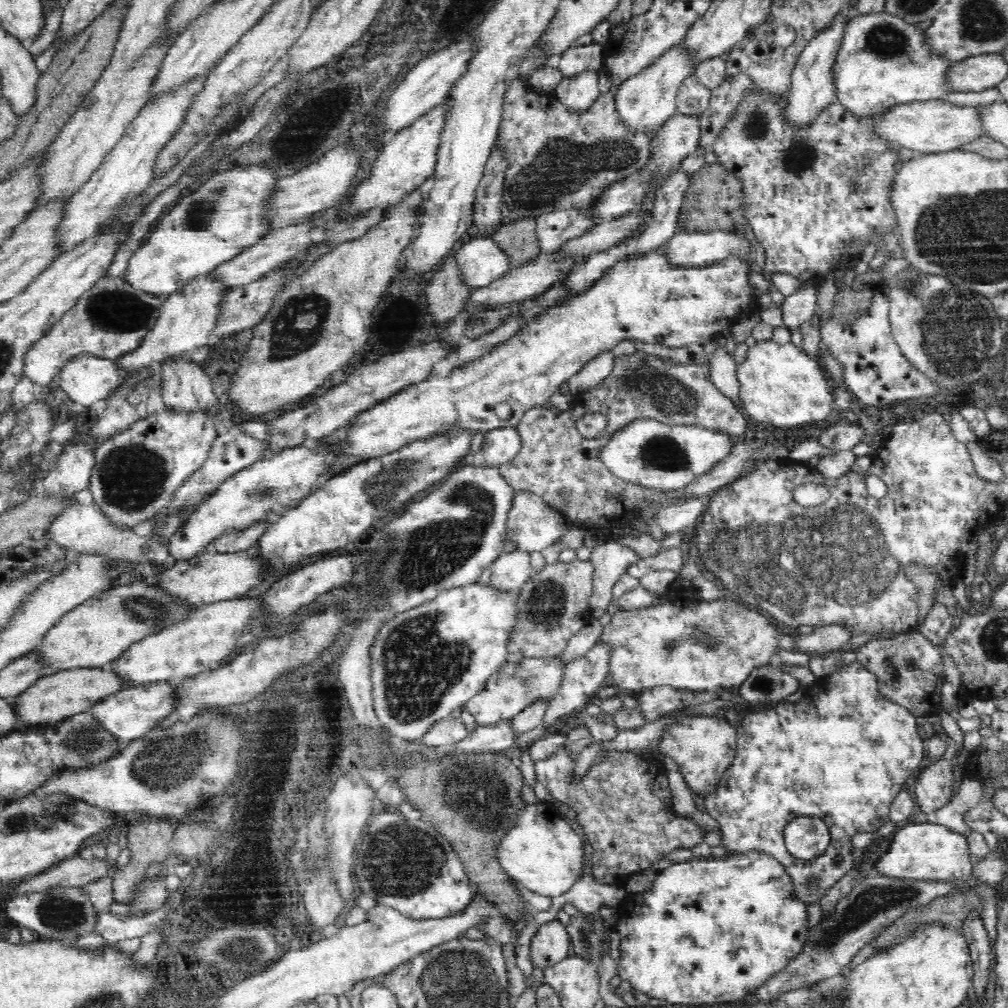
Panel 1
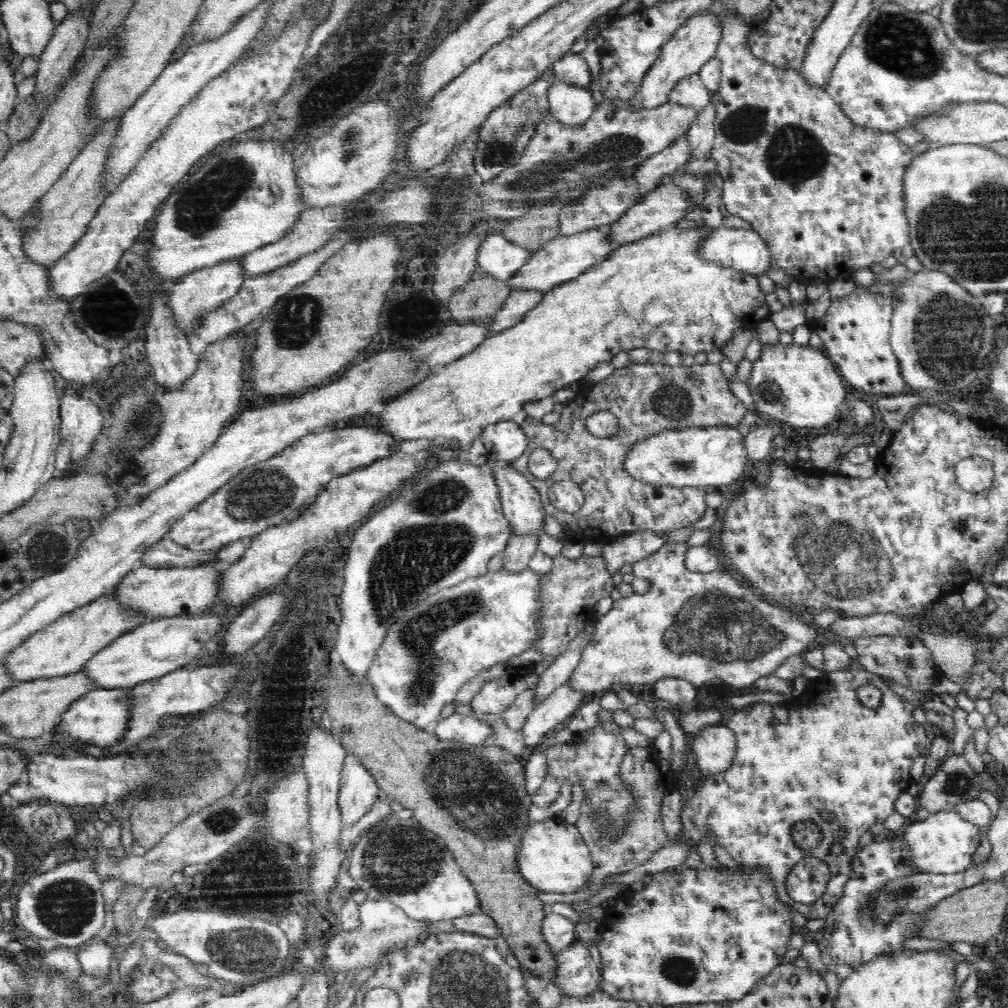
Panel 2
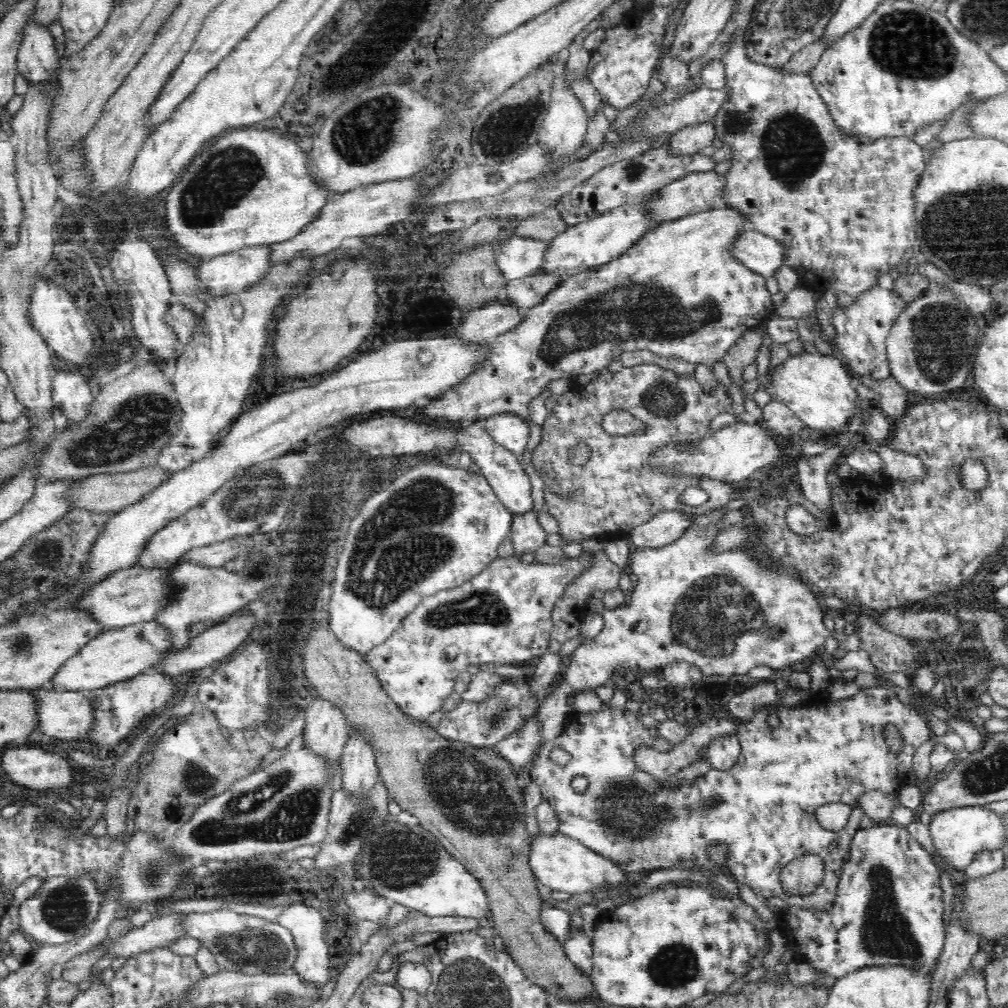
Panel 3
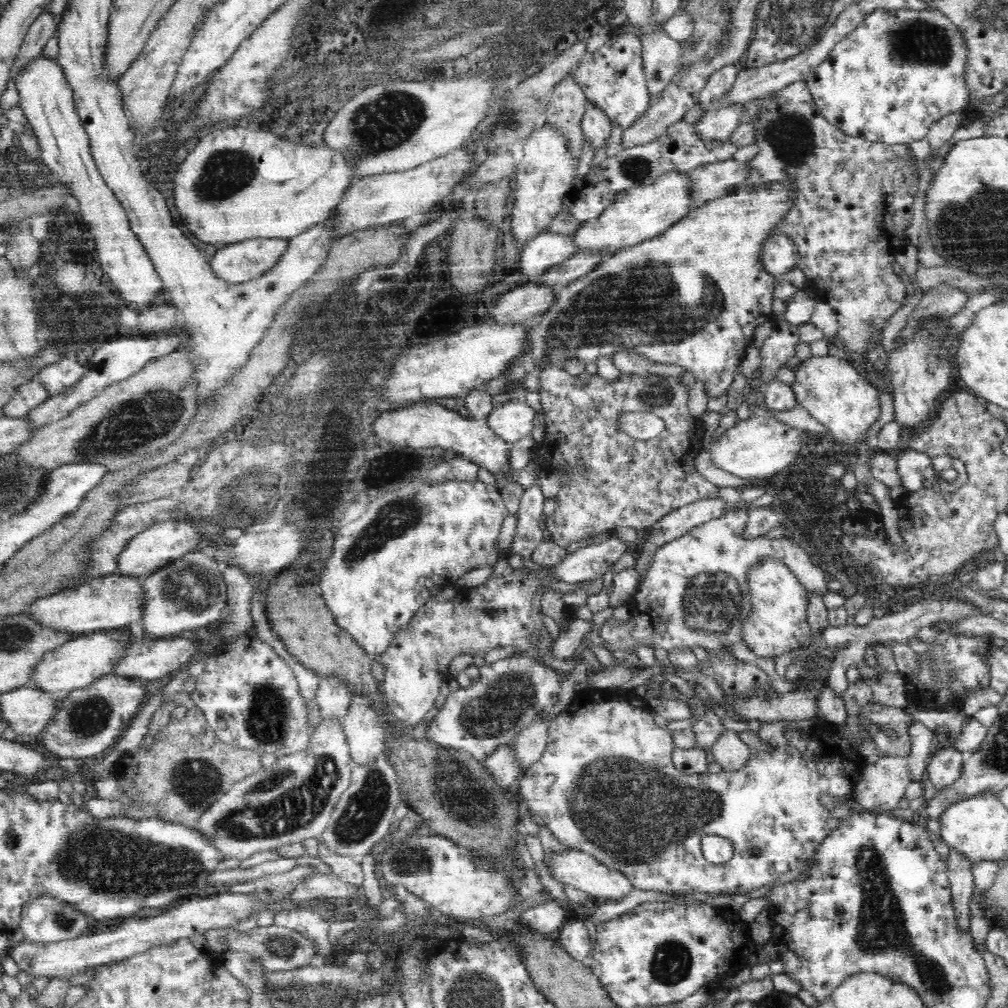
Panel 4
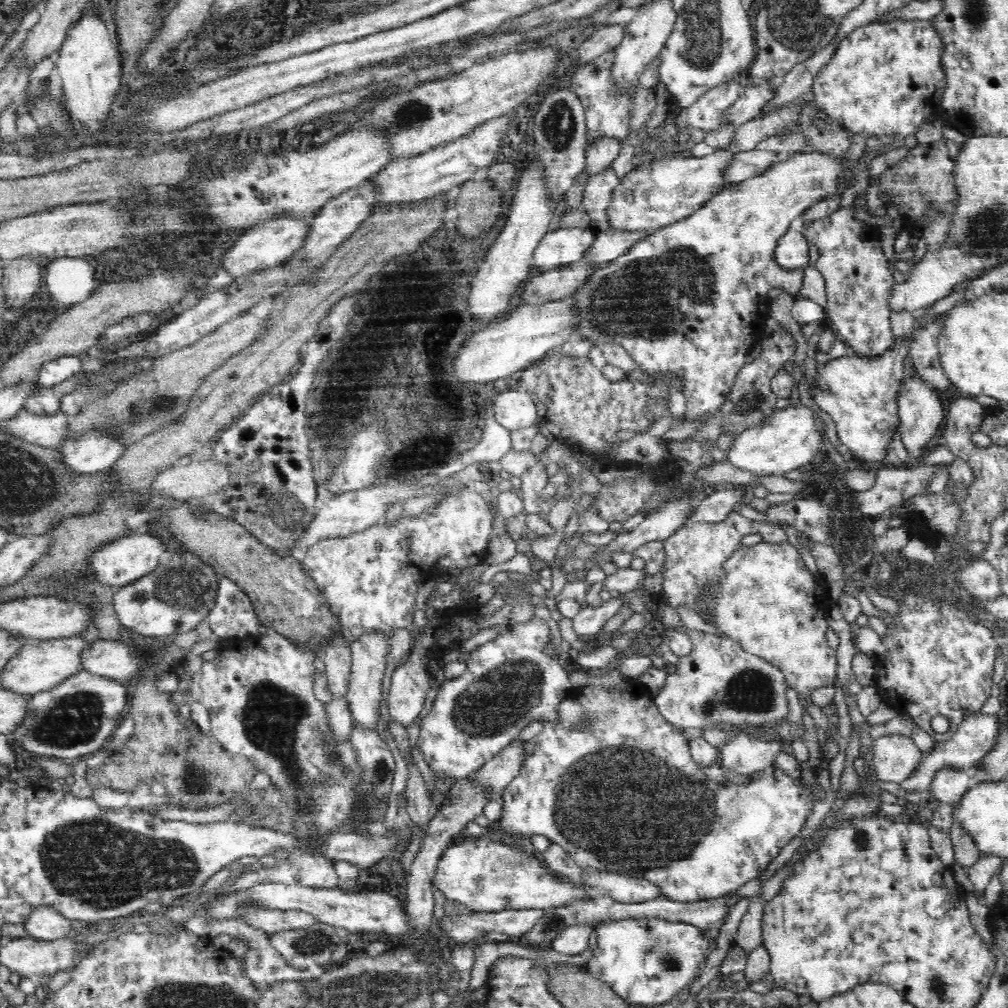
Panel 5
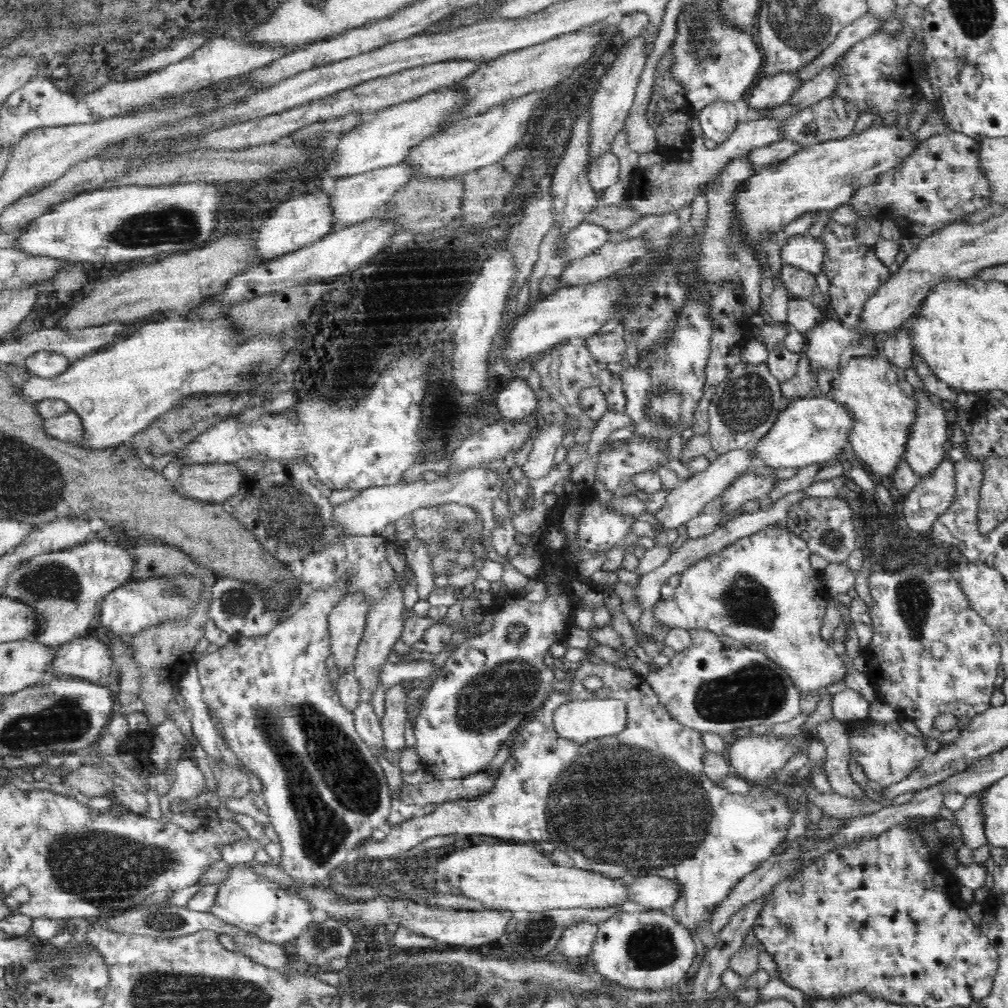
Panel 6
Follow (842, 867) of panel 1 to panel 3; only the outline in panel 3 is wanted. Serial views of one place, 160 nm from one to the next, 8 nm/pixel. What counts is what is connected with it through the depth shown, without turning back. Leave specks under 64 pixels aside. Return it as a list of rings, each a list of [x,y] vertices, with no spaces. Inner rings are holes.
[[[881,685],[862,688],[858,694],[854,694],[852,698],[846,698],[846,700],[842,700],[842,702],[838,702],[838,704],[830,704],[827,702],[826,696],[826,698],[820,700],[820,706],[818,706],[818,704],[812,704],[812,706],[809,707],[803,705],[796,705],[794,707],[781,705],[780,707],[776,707],[776,710],[776,714],[780,718],[780,724],[778,724],[778,726],[770,726],[770,724],[768,724],[768,716],[770,714],[769,708],[766,706],[761,707],[760,710],[755,710],[751,720],[745,721],[740,718],[735,719],[736,725],[738,725],[738,728],[736,728],[738,729],[736,735],[740,741],[742,752],[740,758],[738,758],[738,762],[736,762],[732,768],[725,771],[711,769],[708,773],[700,774],[697,779],[690,781],[690,784],[680,784],[680,786],[670,788],[668,782],[656,780],[654,775],[640,770],[637,760],[634,759],[634,754],[636,754],[638,749],[652,748],[652,746],[654,746],[656,738],[660,738],[660,731],[658,731],[658,728],[647,728],[636,717],[636,713],[628,711],[625,707],[614,708],[614,706],[610,706],[610,704],[602,703],[602,706],[600,706],[598,710],[590,711],[589,713],[583,713],[582,711],[573,712],[569,716],[569,719],[564,724],[565,727],[561,730],[561,733],[552,740],[552,744],[554,744],[556,748],[562,748],[562,750],[570,756],[570,761],[562,766],[562,764],[552,762],[548,754],[535,756],[532,760],[532,769],[530,770],[531,782],[537,784],[540,795],[542,795],[542,801],[554,809],[554,813],[558,818],[558,833],[576,840],[579,844],[584,845],[584,847],[597,852],[598,855],[612,861],[614,865],[622,869],[622,873],[624,873],[624,877],[626,877],[625,881],[628,884],[642,886],[644,880],[646,880],[652,872],[675,868],[676,864],[684,862],[684,864],[692,864],[694,867],[696,864],[700,866],[698,870],[702,872],[702,875],[708,878],[710,885],[715,886],[715,883],[713,883],[714,878],[720,876],[720,874],[725,874],[725,872],[720,865],[716,865],[708,860],[708,857],[706,857],[706,847],[708,847],[708,844],[722,842],[730,847],[730,863],[727,865],[729,868],[729,875],[734,877],[734,880],[736,880],[738,884],[752,888],[758,898],[770,899],[776,897],[786,901],[789,905],[807,909],[811,909],[812,907],[816,909],[826,909],[830,906],[831,901],[834,898],[843,858],[847,855],[847,850],[850,847],[852,838],[854,838],[854,834],[860,829],[861,819],[864,813],[862,813],[862,809],[856,807],[858,797],[860,797],[860,794],[864,794],[864,792],[868,792],[868,790],[872,789],[882,789],[886,793],[898,793],[899,788],[903,785],[903,778],[906,777],[906,771],[912,769],[912,758],[914,758],[916,750],[918,750],[918,747],[923,742],[926,742],[926,740],[929,739],[931,731],[929,724],[924,720],[924,717],[916,711],[916,709],[908,704],[904,704],[904,702],[900,702],[895,691],[890,688],[882,687]],[[888,724],[894,724],[894,726],[898,728],[898,732],[900,732],[900,736],[904,742],[902,751],[898,754],[890,750],[890,747],[886,743],[886,734],[884,733],[884,730],[886,730]],[[580,774],[582,774],[582,778],[588,780],[588,787],[584,792],[578,794],[578,792],[574,790],[574,786],[572,786],[572,780],[574,780],[576,776],[580,776]],[[834,802],[852,806],[851,815],[848,818],[846,827],[843,830],[838,830],[838,832],[826,830],[826,828],[823,828],[817,820],[818,808]],[[803,855],[816,855],[822,859],[824,862],[824,878],[822,878],[822,882],[818,883],[814,887],[814,890],[807,895],[788,894],[783,889],[781,873],[792,860],[801,858]]]

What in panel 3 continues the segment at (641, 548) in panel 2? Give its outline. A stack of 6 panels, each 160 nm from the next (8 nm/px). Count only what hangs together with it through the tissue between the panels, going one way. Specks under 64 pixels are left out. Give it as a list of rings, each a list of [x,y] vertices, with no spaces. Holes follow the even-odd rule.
[[[663,510],[648,522],[634,528],[625,535],[632,548],[662,548],[678,540],[688,527],[692,526],[695,517],[680,511]]]

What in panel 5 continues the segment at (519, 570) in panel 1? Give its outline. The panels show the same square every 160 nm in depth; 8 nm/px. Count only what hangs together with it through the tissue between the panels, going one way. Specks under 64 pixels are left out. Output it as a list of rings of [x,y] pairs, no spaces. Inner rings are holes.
[[[538,462],[530,466],[521,478],[520,495],[523,501],[525,513],[540,514],[541,492],[548,483],[548,472],[546,472],[545,462]]]

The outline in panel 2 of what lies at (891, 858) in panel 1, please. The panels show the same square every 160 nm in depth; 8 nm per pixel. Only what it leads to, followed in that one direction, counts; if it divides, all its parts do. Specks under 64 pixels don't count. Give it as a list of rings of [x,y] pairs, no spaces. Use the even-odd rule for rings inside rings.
[[[955,810],[930,813],[923,822],[916,820],[904,833],[905,842],[914,854],[913,865],[921,873],[954,874],[964,872],[973,866],[973,854],[980,847],[986,829],[970,823],[960,812]]]

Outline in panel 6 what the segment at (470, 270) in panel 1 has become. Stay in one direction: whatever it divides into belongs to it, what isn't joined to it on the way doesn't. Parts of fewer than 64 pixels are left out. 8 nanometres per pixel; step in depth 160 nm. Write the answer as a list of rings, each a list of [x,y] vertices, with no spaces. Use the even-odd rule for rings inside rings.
[[[584,221],[566,238],[566,254],[570,260],[588,256],[610,240],[610,231],[602,225]]]

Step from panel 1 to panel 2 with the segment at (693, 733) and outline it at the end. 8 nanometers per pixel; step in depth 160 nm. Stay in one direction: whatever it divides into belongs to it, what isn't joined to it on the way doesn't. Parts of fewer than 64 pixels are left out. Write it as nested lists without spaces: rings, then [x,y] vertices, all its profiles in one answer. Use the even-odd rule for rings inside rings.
[[[727,725],[708,726],[690,737],[688,746],[696,755],[700,772],[716,774],[730,768],[736,754],[736,735]]]

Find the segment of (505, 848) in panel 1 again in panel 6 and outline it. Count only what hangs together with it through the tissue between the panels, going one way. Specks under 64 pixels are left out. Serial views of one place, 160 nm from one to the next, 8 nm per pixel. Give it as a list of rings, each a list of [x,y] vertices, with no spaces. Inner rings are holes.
[[[656,875],[630,878],[630,900],[646,909],[670,909],[682,896],[682,883]]]

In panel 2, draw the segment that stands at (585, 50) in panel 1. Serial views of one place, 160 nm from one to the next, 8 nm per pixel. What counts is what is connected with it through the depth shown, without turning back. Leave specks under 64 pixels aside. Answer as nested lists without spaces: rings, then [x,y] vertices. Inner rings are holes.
[[[571,50],[568,51],[561,59],[558,59],[552,64],[556,80],[581,86],[588,92],[592,92],[592,72],[586,64],[583,54],[574,54]]]

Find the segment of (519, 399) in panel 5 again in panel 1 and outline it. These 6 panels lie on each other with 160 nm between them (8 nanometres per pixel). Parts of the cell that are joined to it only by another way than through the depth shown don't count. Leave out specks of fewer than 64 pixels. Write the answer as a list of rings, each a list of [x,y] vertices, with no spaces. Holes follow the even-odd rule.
[[[517,427],[489,430],[481,446],[481,453],[485,459],[484,465],[489,469],[498,469],[512,462],[521,452],[521,440]]]

